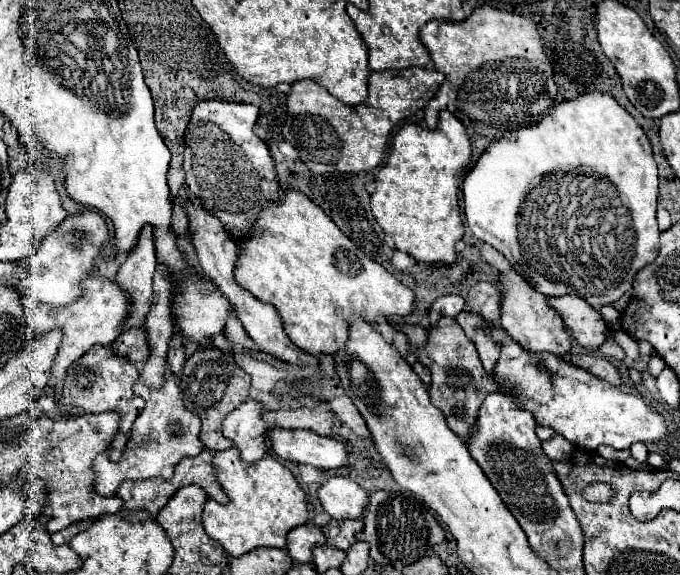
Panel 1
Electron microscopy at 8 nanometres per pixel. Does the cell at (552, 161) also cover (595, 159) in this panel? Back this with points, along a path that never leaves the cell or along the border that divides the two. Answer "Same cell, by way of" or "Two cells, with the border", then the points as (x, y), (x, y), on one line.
Same cell, by way of (584, 157)

